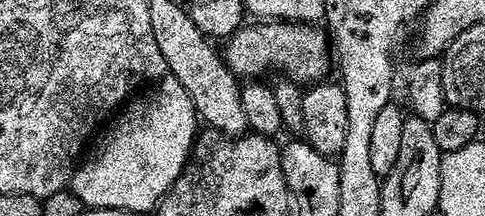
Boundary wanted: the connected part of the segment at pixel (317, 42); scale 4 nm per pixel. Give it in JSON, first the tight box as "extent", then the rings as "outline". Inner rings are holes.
{"extent":[226,20,330,84],"outline":[[[264,20],[256,25],[260,26],[245,24],[227,39],[226,61],[233,74],[244,80],[256,80],[261,77],[259,74],[264,74],[267,70],[281,70],[285,79],[297,84],[312,84],[325,77],[324,65],[328,62],[328,54],[330,58],[330,38],[319,25],[283,20]]]}

